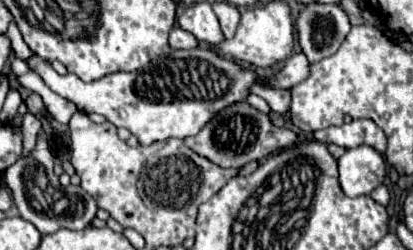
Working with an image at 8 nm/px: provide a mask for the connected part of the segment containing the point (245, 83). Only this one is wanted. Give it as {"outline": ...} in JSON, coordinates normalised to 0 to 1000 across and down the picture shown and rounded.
{"outline":[[[487,192],[414,200],[404,224],[385,224],[385,232],[366,240],[356,264],[346,264],[332,288],[278,288],[278,296],[264,296],[230,328],[201,328],[186,296],[172,296],[172,288],[148,304],[128,280],[128,264],[109,232],[99,232],[90,216],[65,232],[61,256],[70,264],[75,288],[94,296],[104,312],[104,328],[128,368],[172,400],[191,448],[249,456],[269,496],[308,512],[337,560],[341,584],[361,584],[370,568],[390,568],[390,560],[409,560],[409,552],[443,560],[453,544],[472,544],[530,440],[588,400],[598,376],[598,352],[608,344],[608,328],[617,328],[617,296],[608,280],[579,272],[569,248],[559,248],[550,232],[530,232],[525,216],[487,200]]]}

